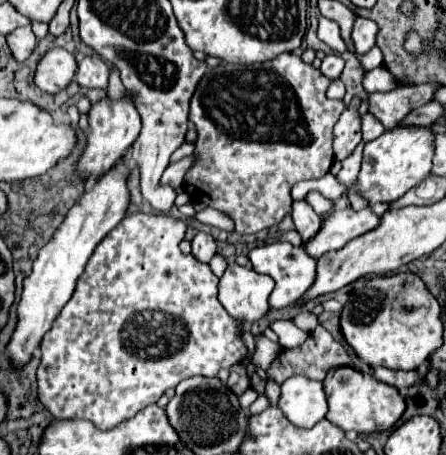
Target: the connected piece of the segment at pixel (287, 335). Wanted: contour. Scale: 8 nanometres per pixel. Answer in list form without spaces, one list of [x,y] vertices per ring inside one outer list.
[[[275,321],[271,323],[271,329],[279,335],[279,345],[283,349],[295,349],[309,337],[305,331],[301,331],[293,321]]]

